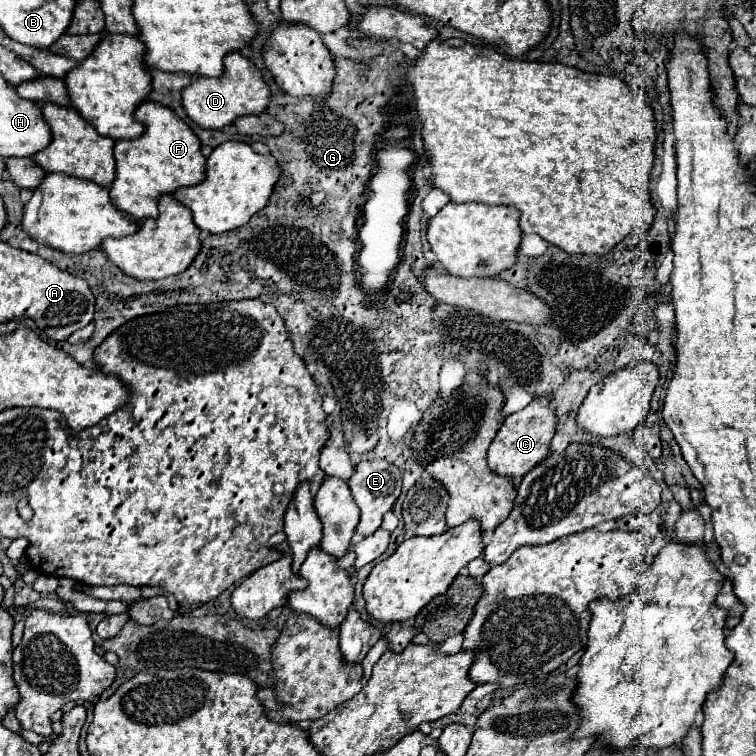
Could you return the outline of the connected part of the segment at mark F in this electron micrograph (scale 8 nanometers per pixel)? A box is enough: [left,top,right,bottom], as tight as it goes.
[109,101,205,221]

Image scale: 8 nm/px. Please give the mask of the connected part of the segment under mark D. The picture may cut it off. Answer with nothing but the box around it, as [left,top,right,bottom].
[183,53,271,129]

